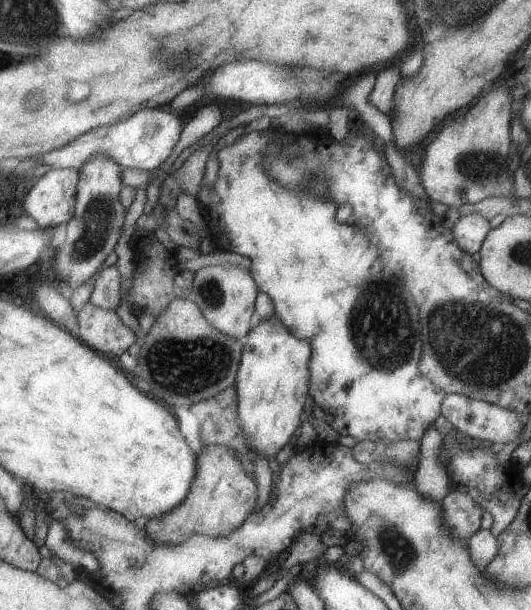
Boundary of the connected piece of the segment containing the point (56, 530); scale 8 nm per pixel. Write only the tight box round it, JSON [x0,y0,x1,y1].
[46,521,101,573]

